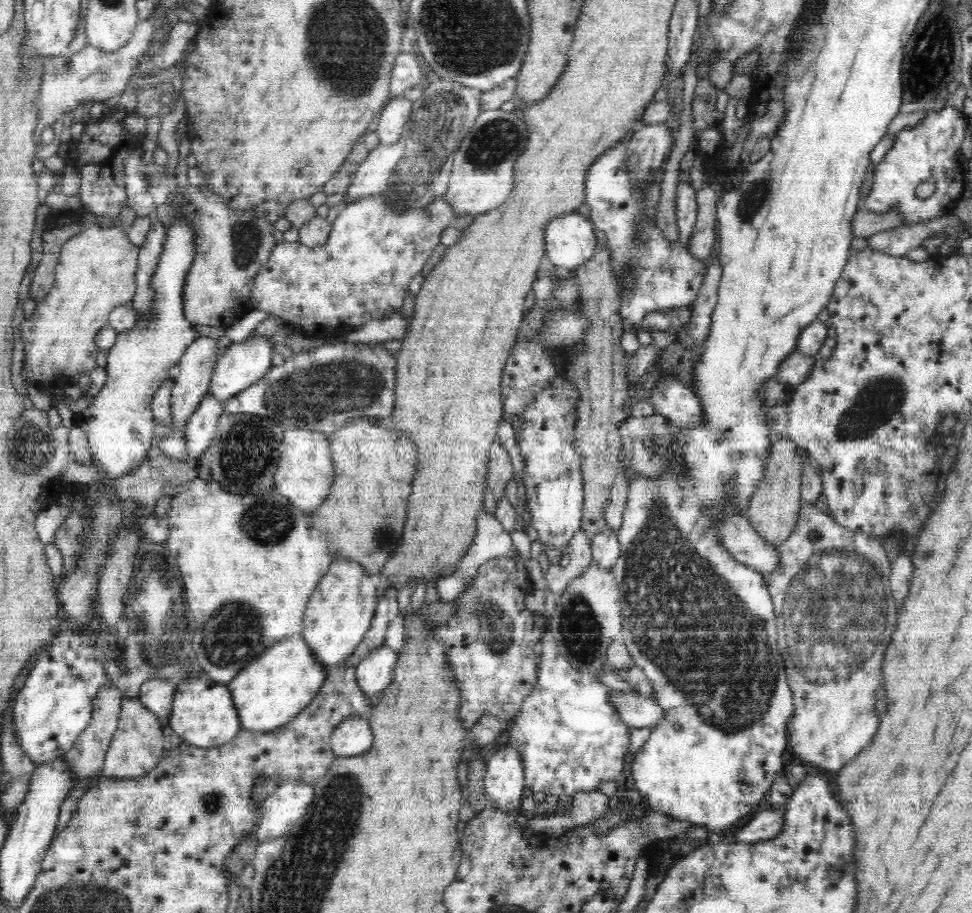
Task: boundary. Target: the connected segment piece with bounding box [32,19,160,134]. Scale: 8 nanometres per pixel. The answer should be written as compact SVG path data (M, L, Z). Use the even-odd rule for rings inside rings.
M152 20L139 21L132 38L118 50L108 52L93 47L89 43L77 53L66 52L64 56L52 56L42 68L39 94L34 98L34 109L38 111L38 124L36 133L39 134L44 127L50 127L57 119L63 118L66 113L74 110L80 102L83 106L91 100L105 104L113 96L122 95L126 85L132 78L132 68L136 68L136 60L148 50L149 41L156 36L156 28L160 24Z

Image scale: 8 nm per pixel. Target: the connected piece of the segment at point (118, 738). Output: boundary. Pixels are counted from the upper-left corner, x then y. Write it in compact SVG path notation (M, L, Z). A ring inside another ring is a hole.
M122 700L119 720L114 736L106 752L103 767L103 779L133 780L144 777L158 764L164 750L163 726L156 715L143 707L140 700Z

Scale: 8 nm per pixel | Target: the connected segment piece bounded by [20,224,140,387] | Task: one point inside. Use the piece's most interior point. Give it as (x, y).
(96, 273)

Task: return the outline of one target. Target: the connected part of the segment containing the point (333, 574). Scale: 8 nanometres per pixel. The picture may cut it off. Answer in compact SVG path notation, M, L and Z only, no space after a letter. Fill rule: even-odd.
M333 560L331 562L328 572L320 579L318 587L309 598L304 612L304 628L301 633L304 635L304 642L310 647L318 662L325 666L342 663L353 654L360 642L364 640L377 607L376 583L376 578L368 575L356 561L336 560L334 562Z

